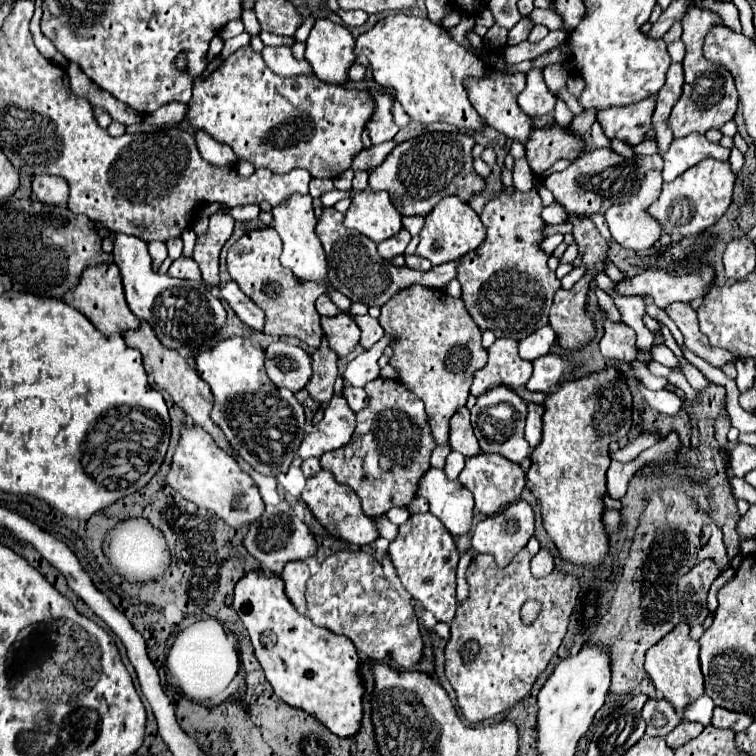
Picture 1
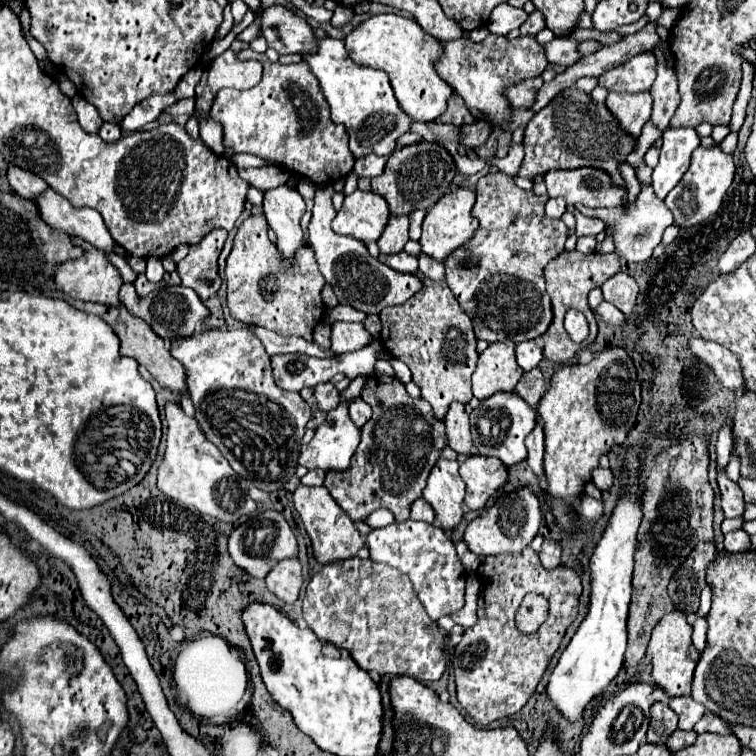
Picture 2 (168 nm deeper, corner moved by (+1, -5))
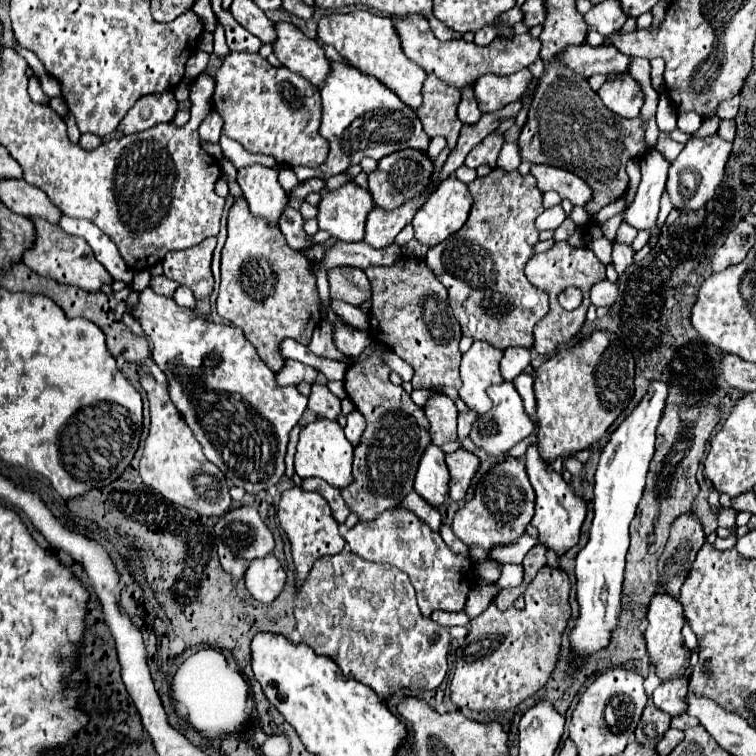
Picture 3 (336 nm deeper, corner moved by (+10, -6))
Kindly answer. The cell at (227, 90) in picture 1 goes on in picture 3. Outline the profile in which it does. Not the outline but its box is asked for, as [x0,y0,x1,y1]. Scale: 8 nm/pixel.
[213,52,329,168]

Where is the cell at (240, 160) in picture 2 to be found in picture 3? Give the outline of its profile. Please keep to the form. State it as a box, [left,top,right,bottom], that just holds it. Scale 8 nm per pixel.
[277,168,299,192]

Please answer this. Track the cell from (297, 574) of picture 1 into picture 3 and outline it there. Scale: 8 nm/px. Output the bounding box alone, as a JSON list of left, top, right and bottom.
[245,554,287,604]

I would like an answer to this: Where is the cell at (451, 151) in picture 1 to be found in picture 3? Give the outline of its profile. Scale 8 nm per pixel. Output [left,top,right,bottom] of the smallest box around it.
[369,148,433,210]

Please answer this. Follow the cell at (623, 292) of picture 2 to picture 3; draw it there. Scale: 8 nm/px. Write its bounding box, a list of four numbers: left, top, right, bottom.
[591,280,619,306]

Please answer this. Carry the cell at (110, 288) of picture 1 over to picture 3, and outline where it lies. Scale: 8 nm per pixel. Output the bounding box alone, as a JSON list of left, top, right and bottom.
[23,220,113,292]

